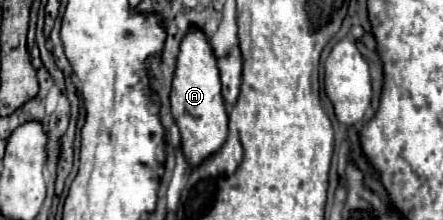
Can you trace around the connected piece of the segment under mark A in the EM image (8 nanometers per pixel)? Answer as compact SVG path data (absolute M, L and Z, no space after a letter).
M196 25L188 29L188 33L180 43L170 103L172 103L172 115L182 135L182 151L190 165L200 165L206 157L214 155L224 145L228 135L228 115L222 99L218 59L204 31Z

